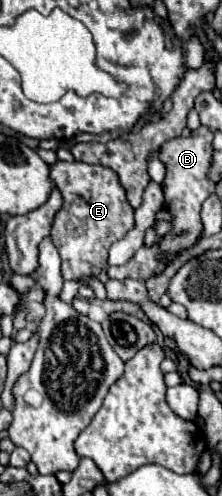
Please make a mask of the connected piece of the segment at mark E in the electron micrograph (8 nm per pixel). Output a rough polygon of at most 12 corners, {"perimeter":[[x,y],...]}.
{"perimeter":[[56,161],[52,243],[62,277],[106,267],[134,227],[118,175]]}

